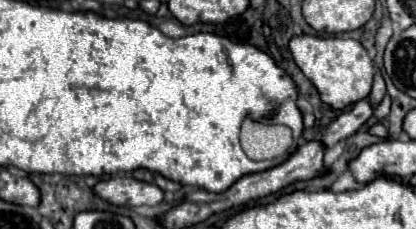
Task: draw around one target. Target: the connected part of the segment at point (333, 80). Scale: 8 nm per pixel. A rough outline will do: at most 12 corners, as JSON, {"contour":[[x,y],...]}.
{"contour":[[300,34],[298,68],[322,102],[346,108],[370,94],[374,64],[352,38]]}

